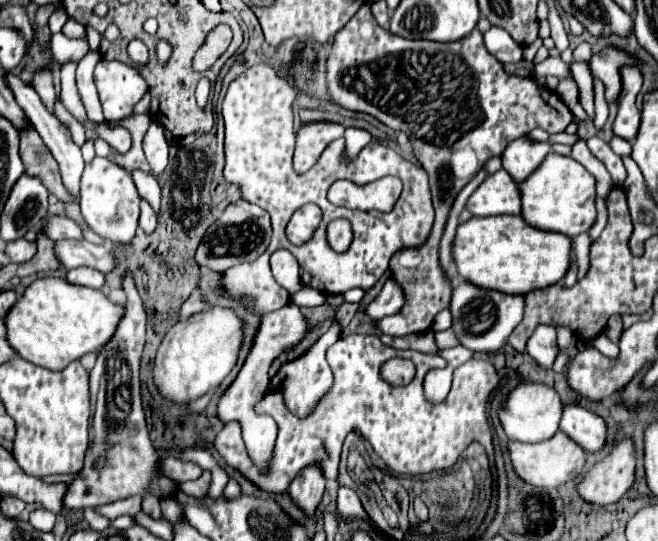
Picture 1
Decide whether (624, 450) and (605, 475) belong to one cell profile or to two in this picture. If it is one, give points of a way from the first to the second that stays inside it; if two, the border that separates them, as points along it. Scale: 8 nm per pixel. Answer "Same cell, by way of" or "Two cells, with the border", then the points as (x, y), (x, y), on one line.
Same cell, by way of (615, 464)

